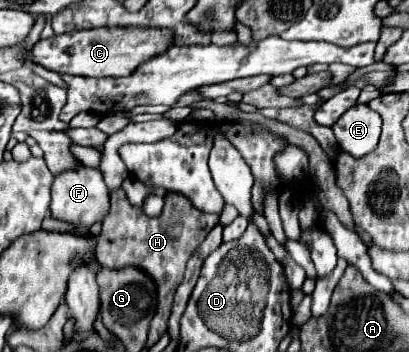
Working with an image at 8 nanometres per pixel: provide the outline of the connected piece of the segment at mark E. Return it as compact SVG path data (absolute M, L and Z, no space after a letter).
M359 104L347 110L333 126L337 144L341 152L351 154L353 158L363 158L375 150L381 134L381 118L369 106Z

